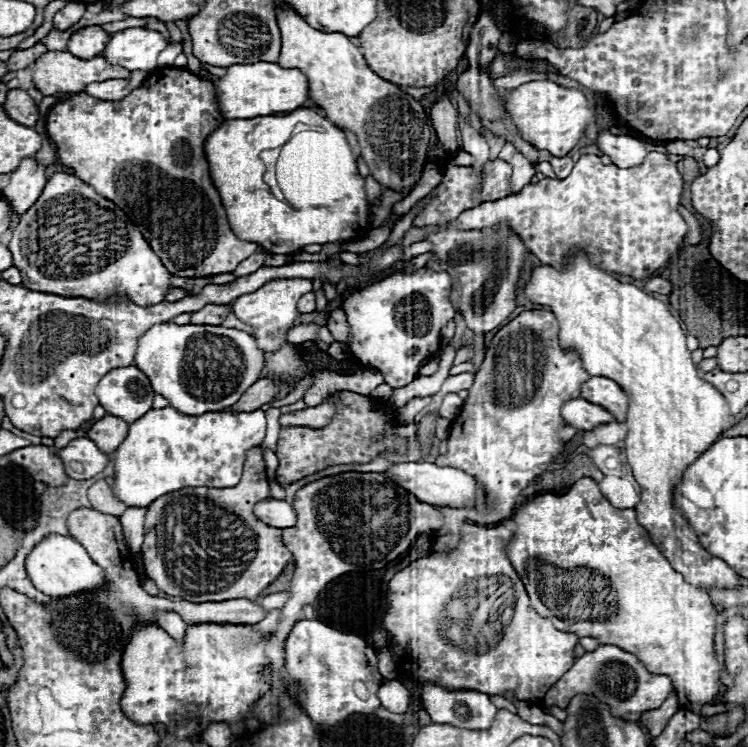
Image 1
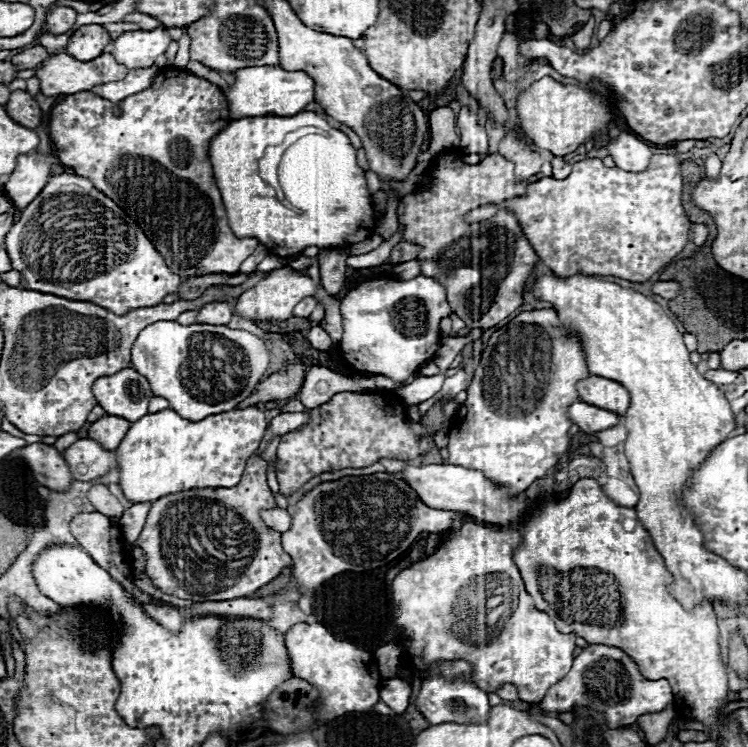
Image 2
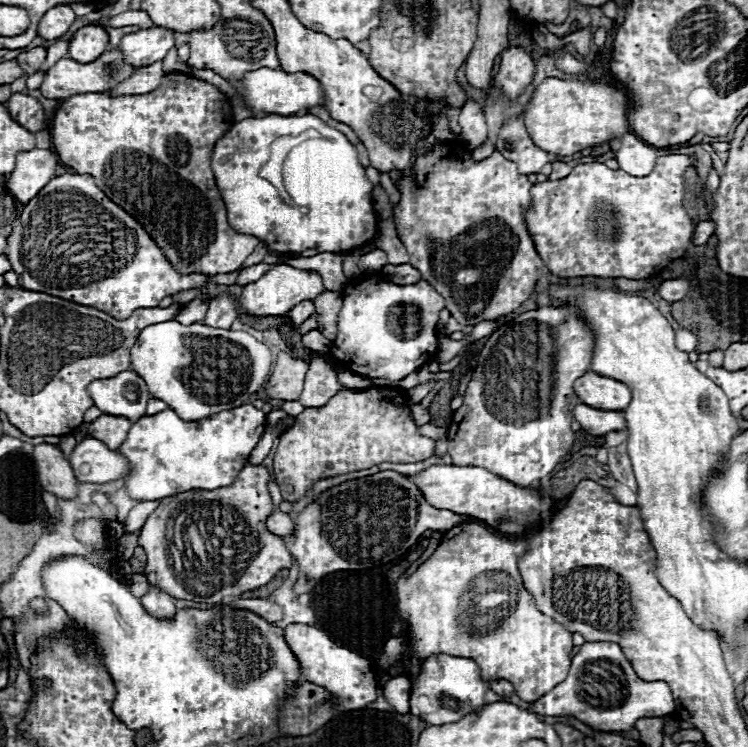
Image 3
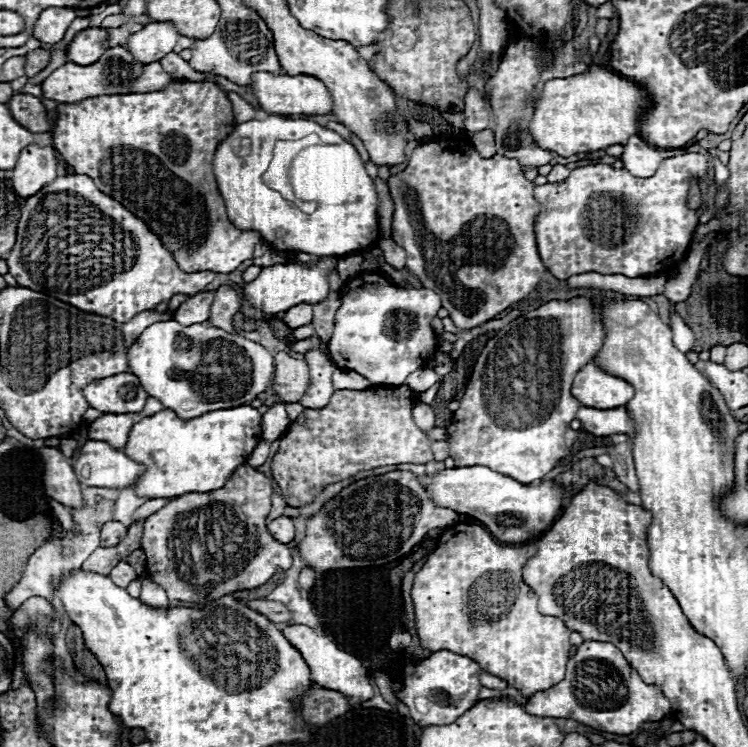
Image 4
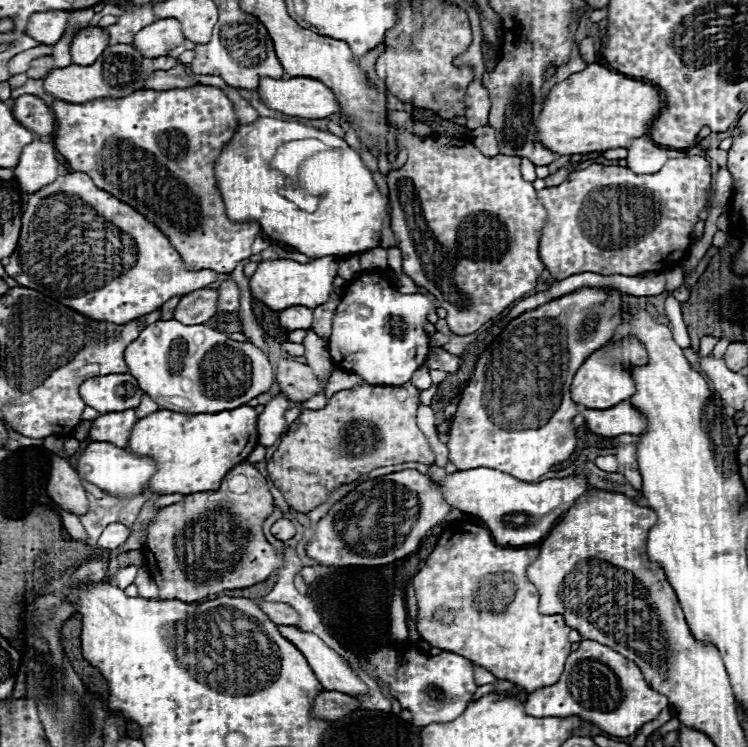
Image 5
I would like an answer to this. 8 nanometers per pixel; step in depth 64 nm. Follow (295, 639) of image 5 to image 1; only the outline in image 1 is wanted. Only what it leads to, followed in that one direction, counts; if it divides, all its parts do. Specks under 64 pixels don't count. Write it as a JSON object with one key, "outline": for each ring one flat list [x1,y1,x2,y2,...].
{"outline":[[318,620,296,622,286,638,288,680,298,680,304,686,302,706,318,730,328,730,350,714,374,714,380,708,376,692,382,676,376,664,376,652,362,636,334,630]]}

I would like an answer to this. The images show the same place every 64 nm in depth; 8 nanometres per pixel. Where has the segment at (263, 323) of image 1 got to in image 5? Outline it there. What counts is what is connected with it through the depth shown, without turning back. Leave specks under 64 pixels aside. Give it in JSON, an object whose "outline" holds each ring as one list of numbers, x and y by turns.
{"outline":[[338,256,318,258,318,260,308,262,308,264,298,264,298,262,284,260,284,258,266,260,266,262,258,264,258,270,250,278,250,290,252,290,254,298,262,300,268,308,278,310,278,312,292,308,292,306,316,308,330,298,332,280,338,274,338,264,340,264]]}

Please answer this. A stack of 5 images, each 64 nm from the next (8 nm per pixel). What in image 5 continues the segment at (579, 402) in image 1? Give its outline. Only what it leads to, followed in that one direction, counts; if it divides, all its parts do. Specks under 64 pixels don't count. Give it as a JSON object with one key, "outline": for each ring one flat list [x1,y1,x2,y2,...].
{"outline":[[628,400,606,410,586,408,582,410,582,416,586,418,586,424,594,434,606,438,616,438,620,434,642,434,648,428,646,416,636,410]]}

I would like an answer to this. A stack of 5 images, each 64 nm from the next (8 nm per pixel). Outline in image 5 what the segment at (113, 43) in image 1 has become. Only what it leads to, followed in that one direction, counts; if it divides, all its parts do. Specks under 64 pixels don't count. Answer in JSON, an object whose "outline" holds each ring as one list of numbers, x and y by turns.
{"outline":[[164,18,142,28,134,36,134,46,142,56,166,56,170,50,180,46,184,38,180,22,176,18]]}

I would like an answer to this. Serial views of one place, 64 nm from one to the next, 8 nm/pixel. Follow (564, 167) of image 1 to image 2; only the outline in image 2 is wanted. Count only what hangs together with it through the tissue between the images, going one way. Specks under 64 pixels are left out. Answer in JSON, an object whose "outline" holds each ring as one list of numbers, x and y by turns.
{"outline":[[556,156,554,160,552,160,552,170,554,170,554,178,556,180,562,180,562,178,566,178,568,174,570,174,570,170,572,170,572,166,564,160,564,158,560,158,560,156]]}

